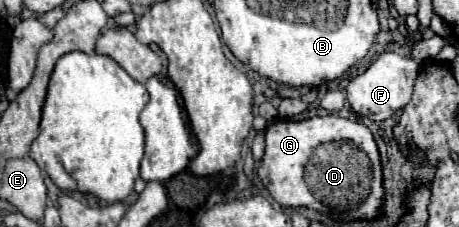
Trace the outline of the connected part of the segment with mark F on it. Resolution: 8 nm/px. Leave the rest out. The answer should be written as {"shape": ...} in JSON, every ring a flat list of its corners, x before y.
{"shape":[[382,53,362,75,352,79,346,87,346,99,352,111,370,121,390,119,396,111,404,109,412,97,414,81,420,65,412,57,400,57,398,53]]}

